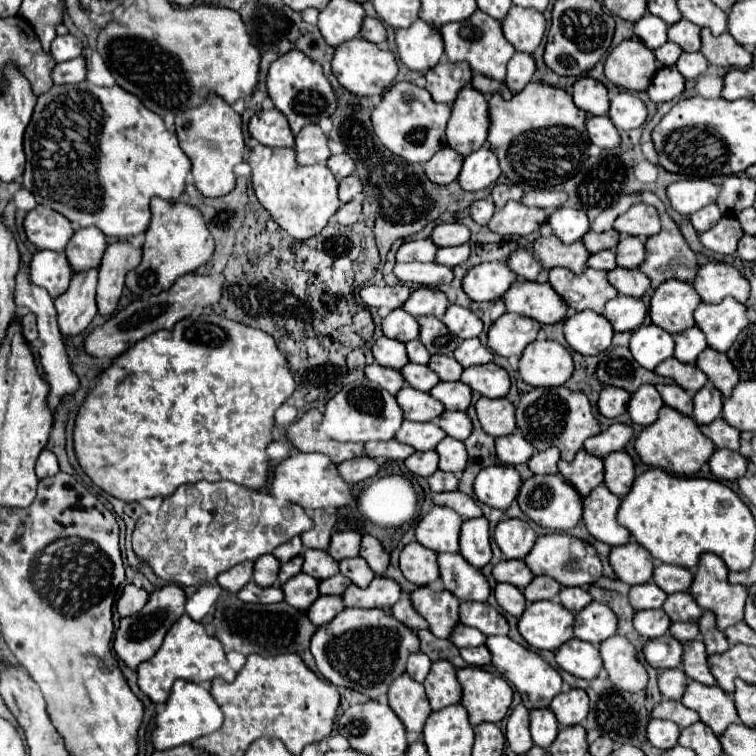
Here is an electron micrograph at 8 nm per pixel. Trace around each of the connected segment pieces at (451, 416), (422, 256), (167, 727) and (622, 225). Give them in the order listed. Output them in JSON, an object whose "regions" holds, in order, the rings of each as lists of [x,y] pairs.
{"regions":[[[[445,411],[437,419],[437,425],[453,439],[465,441],[471,433],[471,419],[463,411]]],[[[411,239],[405,241],[399,249],[397,249],[397,263],[409,263],[409,261],[433,261],[437,253],[437,245],[433,245],[433,241],[429,239]]],[[[175,681],[165,707],[155,715],[155,729],[151,733],[151,743],[155,751],[167,751],[183,743],[193,743],[195,739],[209,735],[221,727],[223,713],[209,695],[210,688],[211,681],[201,681],[201,683]]],[[[637,203],[627,213],[619,215],[615,221],[615,231],[625,235],[637,235],[637,237],[651,237],[659,233],[659,217],[657,211],[651,205]]]]}

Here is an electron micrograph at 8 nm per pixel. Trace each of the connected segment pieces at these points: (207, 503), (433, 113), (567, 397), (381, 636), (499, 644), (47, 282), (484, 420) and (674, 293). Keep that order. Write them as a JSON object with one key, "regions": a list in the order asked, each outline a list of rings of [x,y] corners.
{"regions":[[[[199,481],[181,485],[161,501],[155,513],[139,517],[133,531],[133,551],[159,579],[203,587],[233,565],[273,553],[277,545],[309,529],[311,517],[297,505],[273,501],[269,493],[251,491],[229,481]]],[[[395,83],[371,111],[371,123],[375,135],[393,155],[409,163],[425,163],[443,147],[449,115],[451,107],[445,103],[435,103],[427,89],[421,89],[415,83]]],[[[565,387],[531,389],[529,393],[521,395],[517,405],[517,429],[537,451],[557,447],[561,451],[561,459],[565,461],[573,461],[575,453],[583,447],[583,441],[601,431],[591,413],[589,399],[583,393],[575,393]]],[[[343,609],[333,621],[321,625],[311,637],[311,653],[315,657],[319,673],[333,685],[355,689],[369,699],[387,693],[391,681],[405,673],[405,661],[415,651],[419,651],[417,635],[411,629],[405,629],[405,625],[397,623],[393,617],[389,617],[389,613],[383,609]]],[[[487,637],[485,647],[491,651],[493,657],[493,665],[497,667],[497,671],[515,685],[515,689],[519,691],[523,705],[527,709],[535,709],[535,707],[549,707],[549,703],[553,701],[555,695],[561,693],[561,685],[563,679],[561,675],[549,665],[545,663],[535,651],[511,641],[509,637]]],[[[37,251],[31,259],[31,281],[39,287],[47,287],[55,299],[67,291],[73,269],[63,251]]],[[[481,397],[475,403],[477,419],[485,433],[491,437],[503,437],[515,431],[515,407],[511,401],[503,399],[485,399]]],[[[669,279],[653,291],[649,303],[649,317],[657,327],[675,335],[695,325],[693,311],[699,303],[701,299],[697,299],[693,285]]]]}

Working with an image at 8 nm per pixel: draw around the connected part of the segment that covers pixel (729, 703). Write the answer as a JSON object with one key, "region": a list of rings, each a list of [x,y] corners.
{"region":[[[689,681],[681,703],[685,703],[689,709],[695,709],[701,721],[709,725],[715,735],[721,735],[731,723],[739,721],[733,699],[727,697],[717,685],[707,687],[699,681]]]}

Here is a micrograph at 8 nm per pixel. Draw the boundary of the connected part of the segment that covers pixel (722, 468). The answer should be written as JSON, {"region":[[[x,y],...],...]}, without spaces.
{"region":[[[715,449],[713,455],[709,457],[709,467],[717,479],[733,481],[745,475],[747,459],[731,449]]]}

